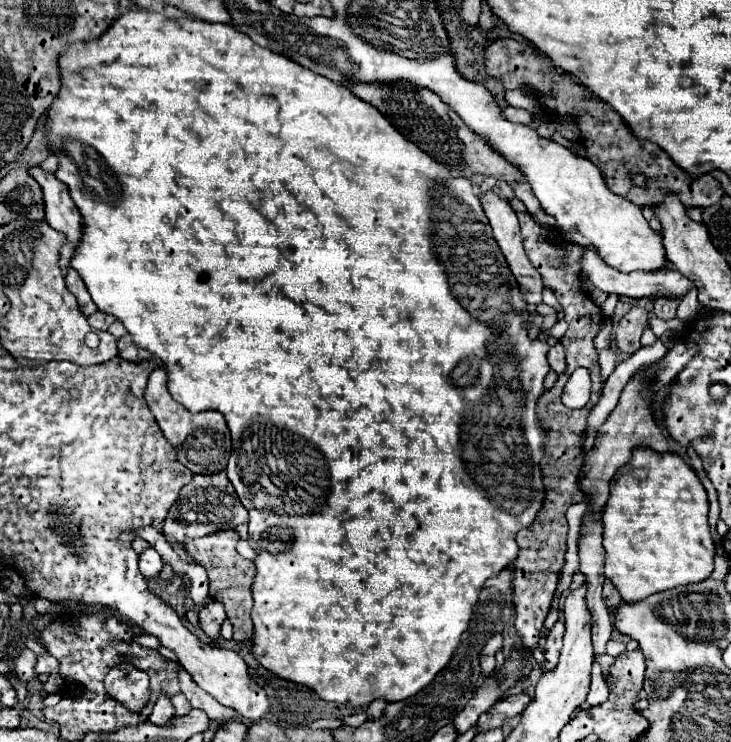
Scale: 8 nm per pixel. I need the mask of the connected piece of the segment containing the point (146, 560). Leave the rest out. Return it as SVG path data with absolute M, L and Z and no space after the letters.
M149 547L147 551L141 553L141 557L139 557L139 569L141 569L141 573L145 577L157 577L159 571L161 571L161 567L163 567L163 559L161 559L161 555L153 547Z

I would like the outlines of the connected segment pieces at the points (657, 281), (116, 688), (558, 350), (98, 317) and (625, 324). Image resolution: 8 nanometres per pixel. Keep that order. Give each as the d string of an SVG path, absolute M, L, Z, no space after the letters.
M585 249L583 255L583 273L589 277L589 281L605 291L605 293L615 293L615 295L627 295L627 297L655 297L655 295L663 295L663 297L671 297L671 299L681 299L685 297L691 289L693 289L693 281L687 281L687 277L683 277L677 269L665 269L665 271L655 271L655 273L645 273L645 271L631 271L631 273L623 273L617 269L611 269L609 265L603 263L601 257L597 257L591 249Z
M115 665L105 677L107 695L121 705L127 705L131 711L141 713L147 705L149 691L149 675L135 669L133 665Z
M559 341L549 349L549 365L557 375L561 375L565 371L565 349Z
M97 311L97 313L93 313L93 315L89 317L89 325L91 325L93 329L99 329L99 331L107 331L107 327L109 327L113 321L115 321L113 315L107 315L107 313L101 313L101 311Z
M633 307L615 329L615 345L619 351L633 355L641 343L641 333L647 327L647 315L641 315L641 307Z

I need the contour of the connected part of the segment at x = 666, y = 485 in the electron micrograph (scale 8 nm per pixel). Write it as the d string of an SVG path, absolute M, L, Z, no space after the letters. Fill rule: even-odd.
M633 451L631 461L611 479L611 495L603 513L605 577L619 589L623 601L639 601L711 575L715 543L707 513L707 491L679 455Z

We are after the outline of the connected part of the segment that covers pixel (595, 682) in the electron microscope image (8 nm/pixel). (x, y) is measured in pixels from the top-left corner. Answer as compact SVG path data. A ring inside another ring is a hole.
M595 663L593 669L591 669L591 691L589 691L589 695L587 695L587 703L589 703L589 705L603 703L603 699L607 699L607 695L609 695L609 689L607 689L607 683L603 681L601 665Z

